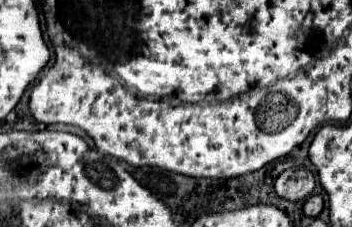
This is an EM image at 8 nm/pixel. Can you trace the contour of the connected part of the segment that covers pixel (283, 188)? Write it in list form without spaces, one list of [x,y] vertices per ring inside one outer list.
[[[289,168],[275,180],[275,190],[289,202],[299,202],[311,196],[315,188],[315,176],[307,168]]]

